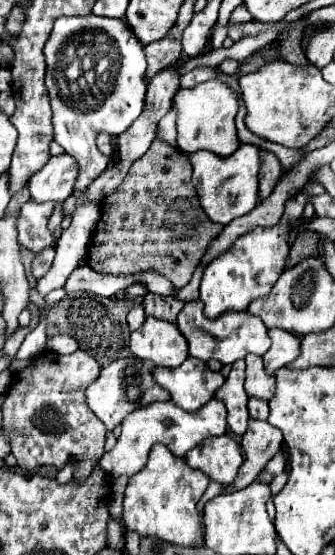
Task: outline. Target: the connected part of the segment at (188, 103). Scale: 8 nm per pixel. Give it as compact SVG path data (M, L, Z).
M210 79L198 83L192 89L180 89L174 95L174 109L176 109L176 127L178 137L176 145L184 153L196 151L210 151L218 157L230 157L238 147L238 133L236 133L236 113L238 113L238 95L232 91L224 81Z

